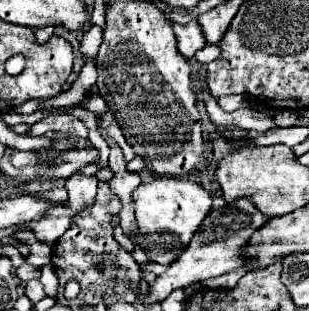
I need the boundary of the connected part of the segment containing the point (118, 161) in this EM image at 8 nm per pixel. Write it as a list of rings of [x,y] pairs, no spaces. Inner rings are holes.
[[[101,132],[101,136],[105,138],[105,142],[109,144],[109,148],[111,148],[111,156],[109,156],[109,168],[115,172],[115,174],[119,174],[119,172],[125,172],[125,160],[123,160],[123,154],[121,154],[121,150],[119,150],[119,146],[113,142],[113,138],[109,138],[105,132]]]

